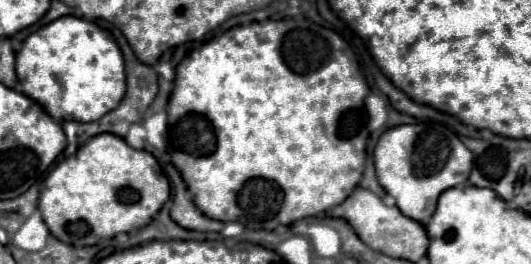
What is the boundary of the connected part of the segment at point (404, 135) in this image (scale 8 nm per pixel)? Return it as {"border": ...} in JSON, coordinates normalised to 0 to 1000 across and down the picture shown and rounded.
{"border":[[[800,470],[744,477],[718,508],[702,598],[714,697],[748,758],[748,788],[785,841],[812,826],[827,735],[872,697],[891,636],[891,583],[857,515],[857,500],[834,470],[815,470],[815,492]]]}

